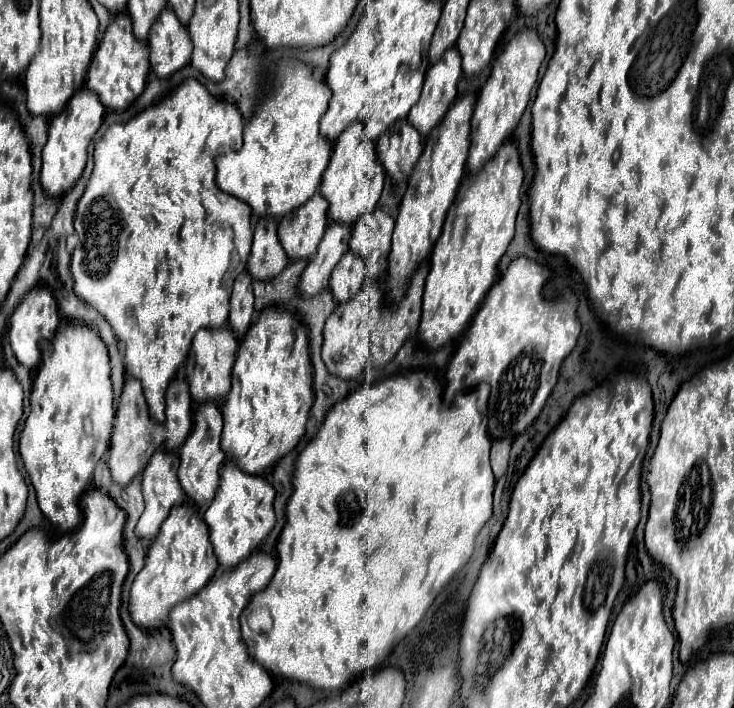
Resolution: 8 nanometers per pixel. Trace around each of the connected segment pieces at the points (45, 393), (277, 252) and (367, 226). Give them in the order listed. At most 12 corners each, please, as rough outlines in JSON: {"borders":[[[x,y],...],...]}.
{"borders":[[[65,323],[41,349],[19,453],[63,531],[113,429],[109,351]],[[259,219],[247,263],[251,277],[273,279],[289,259],[277,221]],[[383,207],[357,219],[349,249],[367,275],[391,249],[395,217]]]}

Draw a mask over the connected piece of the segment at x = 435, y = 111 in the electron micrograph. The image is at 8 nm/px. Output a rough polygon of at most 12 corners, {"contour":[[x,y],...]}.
{"contour":[[451,47],[425,77],[409,123],[427,137],[457,95],[461,55]]}

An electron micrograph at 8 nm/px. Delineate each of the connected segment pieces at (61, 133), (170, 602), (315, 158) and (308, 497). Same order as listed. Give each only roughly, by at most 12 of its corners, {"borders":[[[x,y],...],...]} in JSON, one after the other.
{"borders":[[[83,87],[49,121],[41,187],[57,199],[85,171],[105,107]],[[173,507],[129,595],[137,627],[213,577],[217,559],[197,507]],[[281,61],[221,191],[257,217],[307,203],[333,149],[329,87]],[[362,385],[241,615],[269,673],[377,671],[493,513],[489,385]]]}

